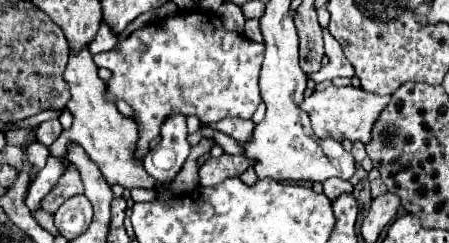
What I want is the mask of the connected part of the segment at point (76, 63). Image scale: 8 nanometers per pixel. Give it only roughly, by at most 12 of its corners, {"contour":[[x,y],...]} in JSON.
{"contour":[[90,48],[70,52],[74,116],[49,147],[78,142],[106,182],[154,188],[132,158],[138,126],[108,98]]}

